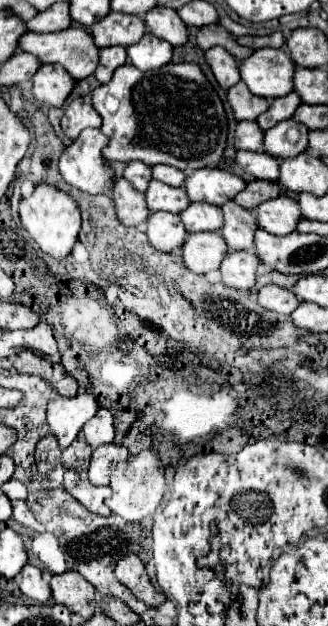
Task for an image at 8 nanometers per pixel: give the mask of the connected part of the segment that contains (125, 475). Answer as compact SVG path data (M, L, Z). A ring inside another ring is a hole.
M145 448L139 454L127 458L125 462L119 462L111 474L111 490L113 496L107 500L107 506L113 514L125 518L125 520L143 520L145 516L153 514L157 506L163 500L165 494L165 466L157 456L157 448Z

